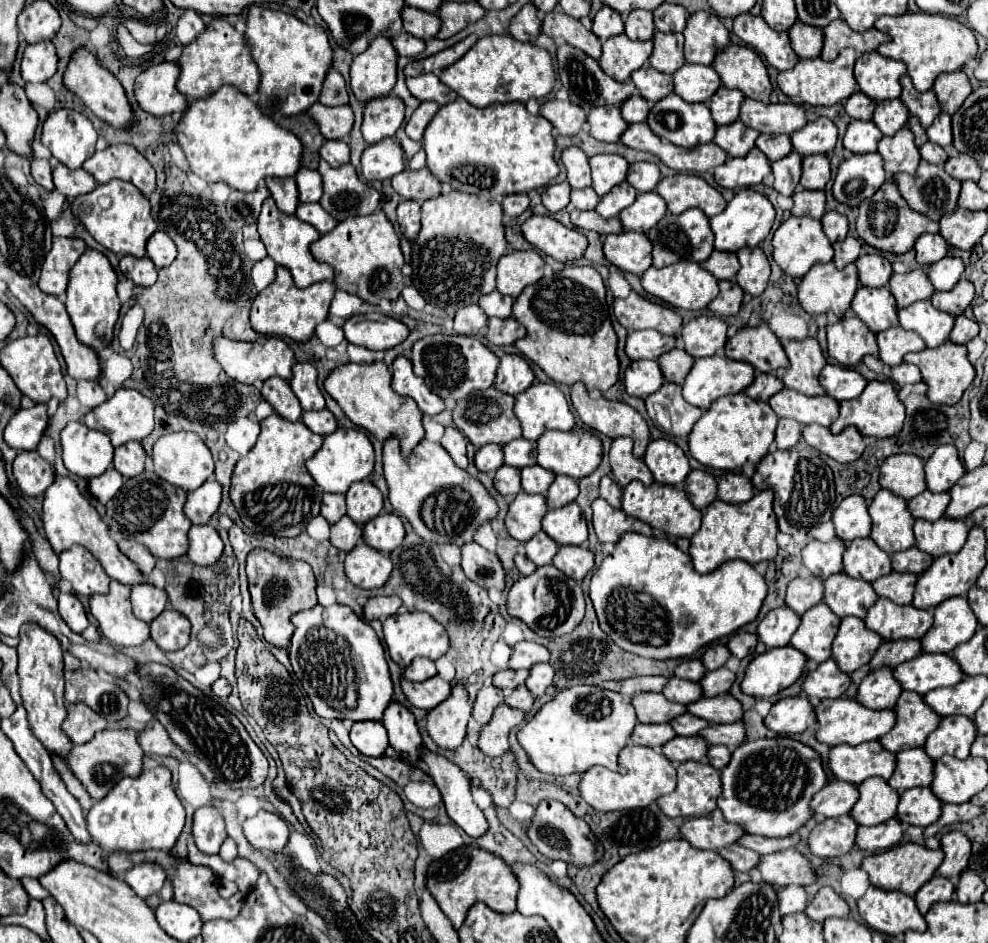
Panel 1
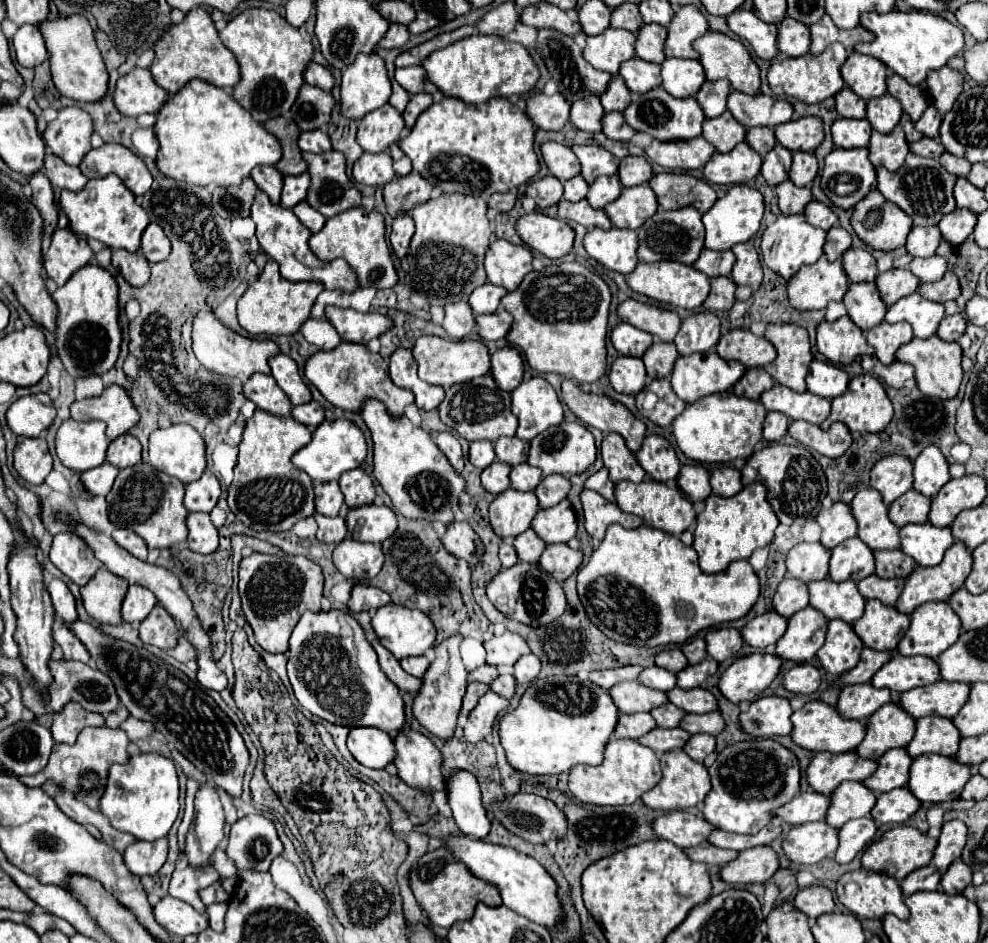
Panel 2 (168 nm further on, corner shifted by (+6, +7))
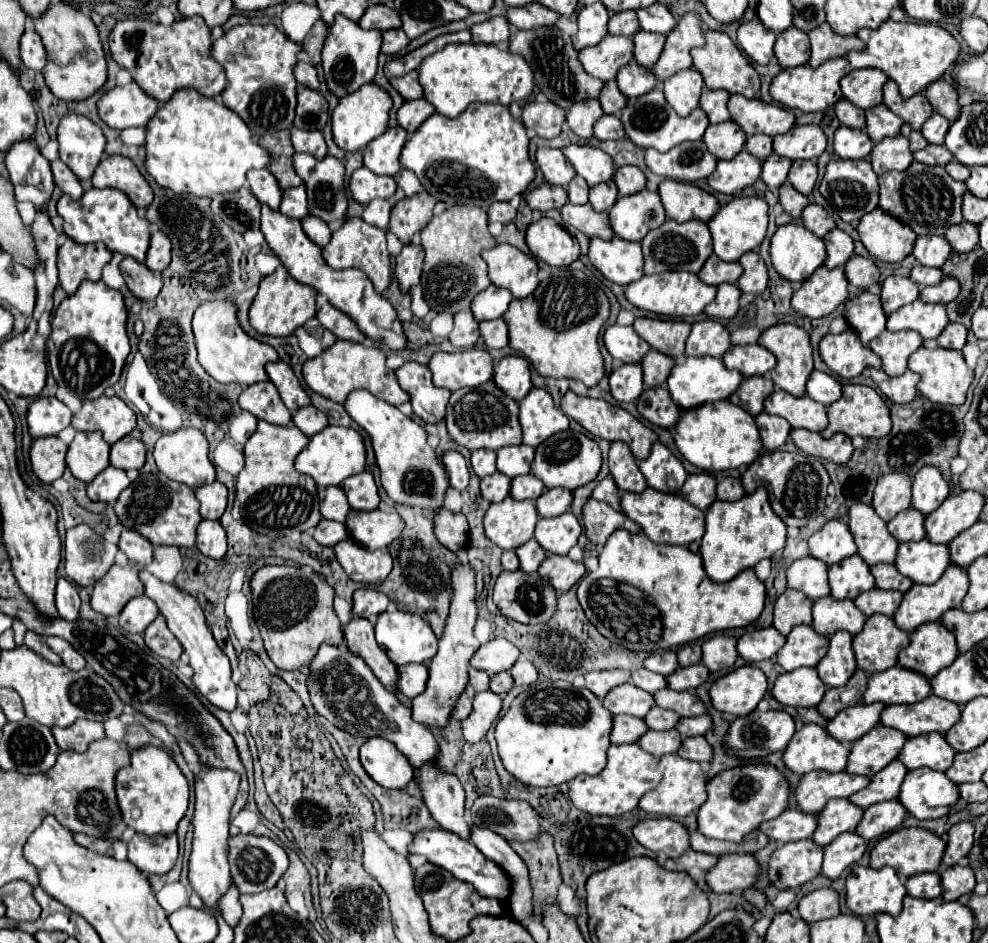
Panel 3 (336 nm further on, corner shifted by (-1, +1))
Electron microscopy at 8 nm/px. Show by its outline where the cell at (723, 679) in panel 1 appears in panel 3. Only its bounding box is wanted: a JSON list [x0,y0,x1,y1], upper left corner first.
[666,664,708,690]

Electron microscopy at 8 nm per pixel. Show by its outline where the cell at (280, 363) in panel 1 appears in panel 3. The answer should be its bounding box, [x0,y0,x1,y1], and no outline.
[192,302,278,384]

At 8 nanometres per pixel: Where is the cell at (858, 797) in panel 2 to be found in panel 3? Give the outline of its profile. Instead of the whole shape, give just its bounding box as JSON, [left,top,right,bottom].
[812,798,860,846]

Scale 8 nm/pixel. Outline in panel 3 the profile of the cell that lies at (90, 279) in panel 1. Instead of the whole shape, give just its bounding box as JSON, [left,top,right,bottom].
[48,280,130,400]

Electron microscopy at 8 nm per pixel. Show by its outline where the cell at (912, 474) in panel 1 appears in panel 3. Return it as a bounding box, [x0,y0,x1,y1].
[872,472,912,522]

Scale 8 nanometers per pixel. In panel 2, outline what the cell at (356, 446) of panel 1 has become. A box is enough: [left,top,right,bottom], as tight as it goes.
[293,420,367,482]

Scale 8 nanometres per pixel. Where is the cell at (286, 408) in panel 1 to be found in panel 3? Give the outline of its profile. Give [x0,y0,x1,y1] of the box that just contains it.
[238,382,292,426]

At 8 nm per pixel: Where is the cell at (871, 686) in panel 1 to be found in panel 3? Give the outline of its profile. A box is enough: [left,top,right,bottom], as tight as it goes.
[826,704,884,742]

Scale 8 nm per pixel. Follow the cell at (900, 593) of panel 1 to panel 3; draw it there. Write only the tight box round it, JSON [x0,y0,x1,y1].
[854,588,902,616]

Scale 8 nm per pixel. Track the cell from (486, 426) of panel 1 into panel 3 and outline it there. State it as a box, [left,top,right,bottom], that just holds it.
[446,382,522,450]

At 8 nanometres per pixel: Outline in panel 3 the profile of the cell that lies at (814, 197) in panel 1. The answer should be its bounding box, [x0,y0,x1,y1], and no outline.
[780,182,808,220]

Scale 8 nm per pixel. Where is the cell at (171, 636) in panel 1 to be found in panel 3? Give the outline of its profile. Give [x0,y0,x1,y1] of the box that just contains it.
[144,616,182,662]

